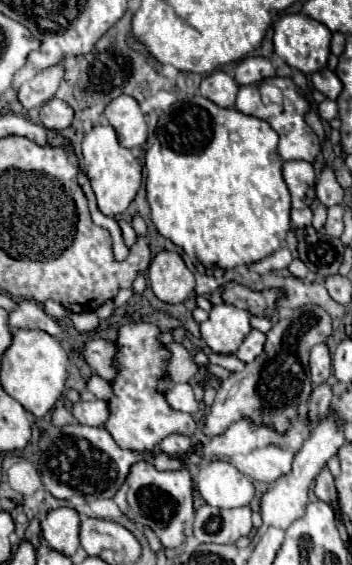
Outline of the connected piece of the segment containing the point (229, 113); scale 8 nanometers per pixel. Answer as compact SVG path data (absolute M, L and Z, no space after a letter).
M193 96L187 100L175 102L167 112L163 112L159 116L155 136L157 136L155 144L145 154L145 168L147 168L145 188L147 188L147 202L151 206L151 220L161 236L165 236L175 246L179 246L187 256L195 256L203 266L219 266L219 268L235 268L241 264L251 264L251 262L263 260L283 246L283 240L285 240L287 232L291 230L291 220L289 220L291 196L289 196L289 190L287 190L285 180L281 176L283 160L277 154L279 136L275 134L275 130L267 122L263 122L255 116L247 116L247 114L239 112L237 108L221 108L203 96Z

